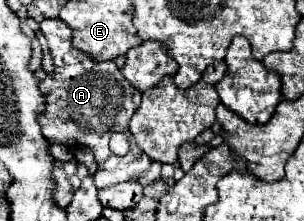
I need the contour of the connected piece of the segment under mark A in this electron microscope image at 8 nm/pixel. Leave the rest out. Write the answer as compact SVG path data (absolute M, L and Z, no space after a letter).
M44 20L40 22L40 30L46 36L54 58L54 72L40 82L40 90L46 96L46 112L40 116L44 136L52 144L90 148L98 162L98 170L94 174L98 190L138 180L152 166L152 160L134 142L128 154L118 158L110 152L108 140L112 132L124 132L130 136L128 122L138 110L142 94L130 86L114 62L92 62L90 56L78 52L72 46L72 32L62 20Z

